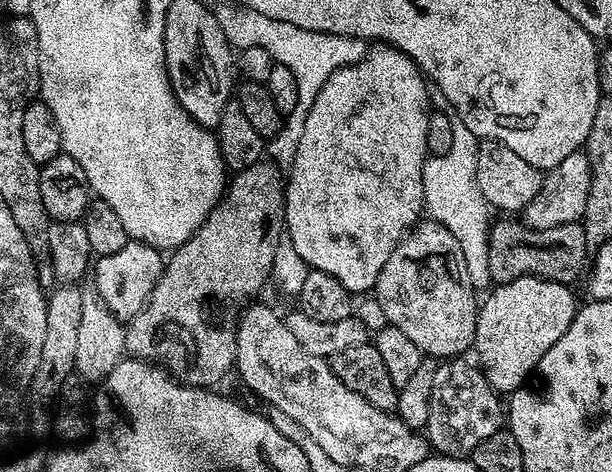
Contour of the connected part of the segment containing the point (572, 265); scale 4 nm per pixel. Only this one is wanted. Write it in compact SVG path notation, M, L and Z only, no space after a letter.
M504 219L489 228L489 275L496 285L505 285L519 277L541 277L554 283L571 286L584 269L584 260L589 260L590 250L586 245L586 235L580 223L555 225L549 229L530 229L520 219Z

